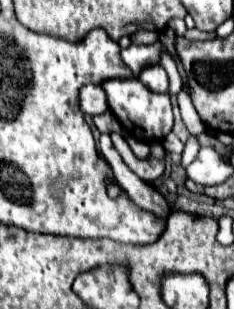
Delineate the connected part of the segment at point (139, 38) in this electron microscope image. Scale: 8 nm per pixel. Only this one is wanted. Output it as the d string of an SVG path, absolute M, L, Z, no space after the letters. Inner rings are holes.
M138 30L136 34L130 36L134 44L150 44L150 42L156 42L160 38L160 34L156 32L148 32L148 30Z

